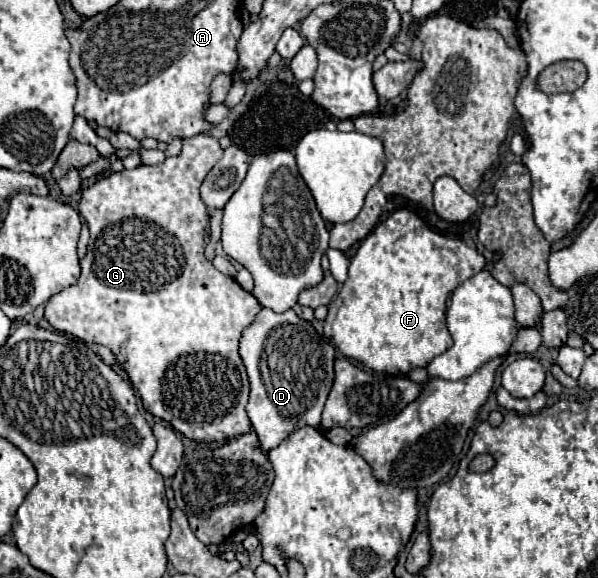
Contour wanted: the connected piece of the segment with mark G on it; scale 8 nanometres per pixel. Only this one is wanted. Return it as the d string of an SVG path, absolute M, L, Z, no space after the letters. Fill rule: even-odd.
M198 134L194 138L184 140L184 148L180 152L180 156L174 158L166 158L162 164L158 166L138 166L134 170L122 170L122 172L114 172L102 180L98 180L96 184L88 186L82 190L82 198L78 202L78 214L86 220L88 228L90 228L90 244L88 244L88 254L80 260L82 266L82 274L78 278L78 282L74 286L64 288L62 292L54 294L44 308L44 318L48 320L48 324L64 334L70 334L82 342L90 342L90 344L102 344L106 348L112 350L112 354L116 356L118 364L124 368L130 384L134 386L134 390L140 394L144 408L170 422L172 428L176 428L178 432L182 432L186 438L194 440L194 442L218 442L218 440L226 440L226 438L238 438L246 432L252 430L248 414L246 414L246 402L248 402L248 376L244 370L244 364L238 356L238 342L240 342L240 334L242 330L256 318L256 314L262 310L262 306L258 306L258 300L246 292L234 278L224 276L222 272L218 272L210 260L204 258L204 238L206 238L206 226L208 226L208 208L200 198L200 184L204 182L206 174L212 170L212 166L218 162L218 158L222 158L222 148L218 144L218 138L214 136L206 136L206 134Z

